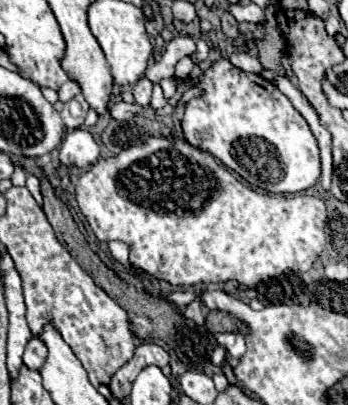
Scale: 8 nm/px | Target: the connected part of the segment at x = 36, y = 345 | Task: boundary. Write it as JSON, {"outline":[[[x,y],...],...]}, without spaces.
{"outline":[[[31,338],[29,344],[25,346],[23,364],[29,370],[39,370],[43,362],[45,362],[45,344],[41,344],[41,340],[37,340],[37,338]]]}

